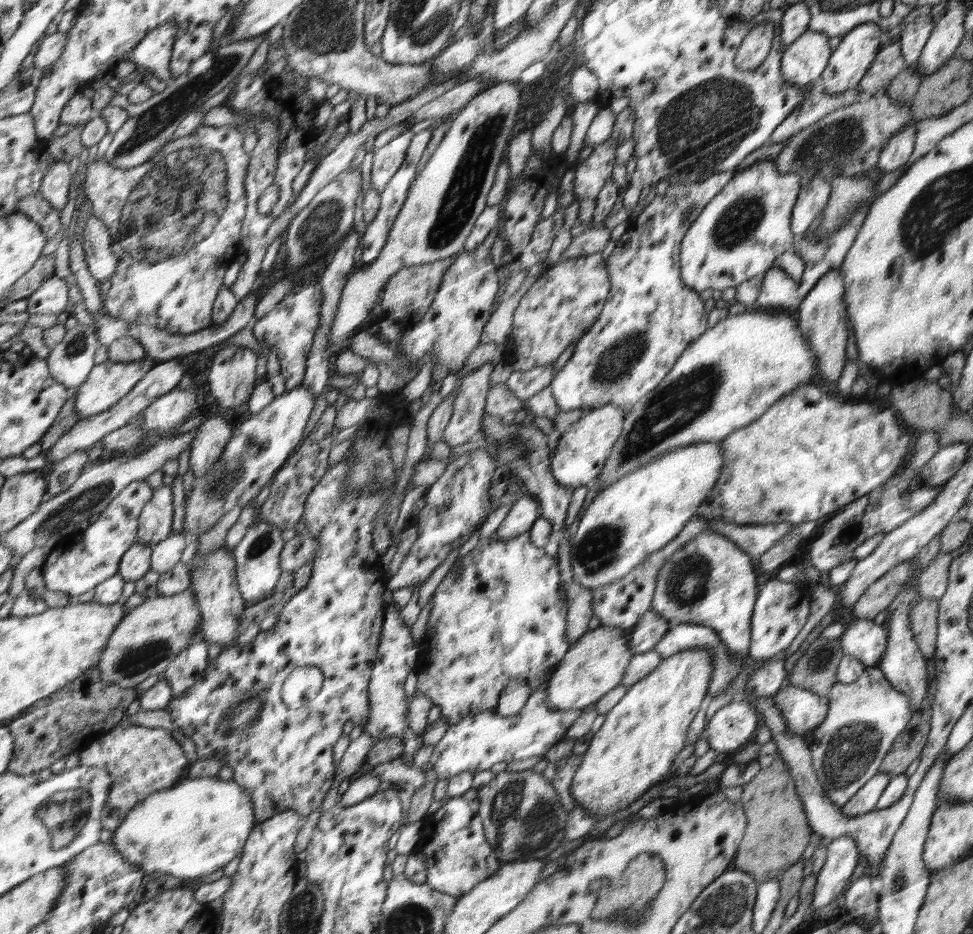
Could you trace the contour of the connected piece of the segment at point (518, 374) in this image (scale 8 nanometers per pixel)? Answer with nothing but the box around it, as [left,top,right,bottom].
[505,364,554,402]

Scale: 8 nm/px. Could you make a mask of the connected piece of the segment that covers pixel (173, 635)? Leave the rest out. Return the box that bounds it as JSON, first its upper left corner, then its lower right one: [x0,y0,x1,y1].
[97,589,203,689]

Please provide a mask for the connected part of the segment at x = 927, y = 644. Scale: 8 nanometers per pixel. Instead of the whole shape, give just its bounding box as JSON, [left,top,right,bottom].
[909,599,938,660]

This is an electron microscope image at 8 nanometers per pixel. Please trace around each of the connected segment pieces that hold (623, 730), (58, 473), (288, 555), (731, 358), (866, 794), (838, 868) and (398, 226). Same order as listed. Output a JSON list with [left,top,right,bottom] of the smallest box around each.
[[570,649,714,818],[45,451,89,502],[281,532,318,577],[592,312,821,489],[841,773,890,817],[810,836,858,910],[328,79,520,358]]

